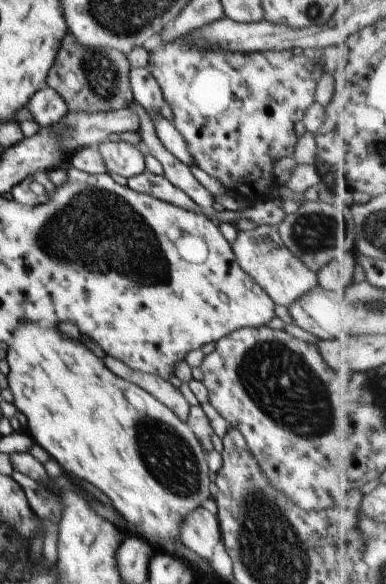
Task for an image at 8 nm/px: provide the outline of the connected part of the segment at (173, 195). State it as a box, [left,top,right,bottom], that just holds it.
[126,170,202,213]

